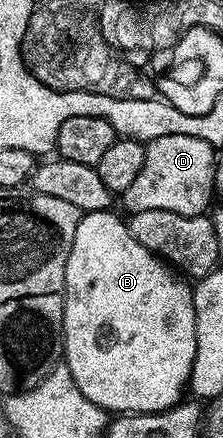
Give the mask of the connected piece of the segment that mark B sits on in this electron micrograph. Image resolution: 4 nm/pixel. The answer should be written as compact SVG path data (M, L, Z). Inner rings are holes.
M102 211L100 213L85 213L81 218L79 227L75 231L75 243L71 247L71 255L67 259L67 271L65 272L65 332L63 334L63 361L72 366L74 375L74 381L79 387L79 391L83 395L87 396L93 404L97 404L99 408L103 408L106 411L112 411L117 415L124 415L126 413L162 413L165 409L169 408L170 405L178 404L179 398L177 397L181 393L181 388L186 388L189 376L193 370L193 355L195 352L195 334L193 331L193 295L192 292L187 291L181 285L177 285L177 281L173 277L169 277L170 270L163 267L160 260L155 259L154 254L146 253L145 248L135 243L135 239L129 235L128 224L121 222L121 225L117 221L113 221L112 212Z

